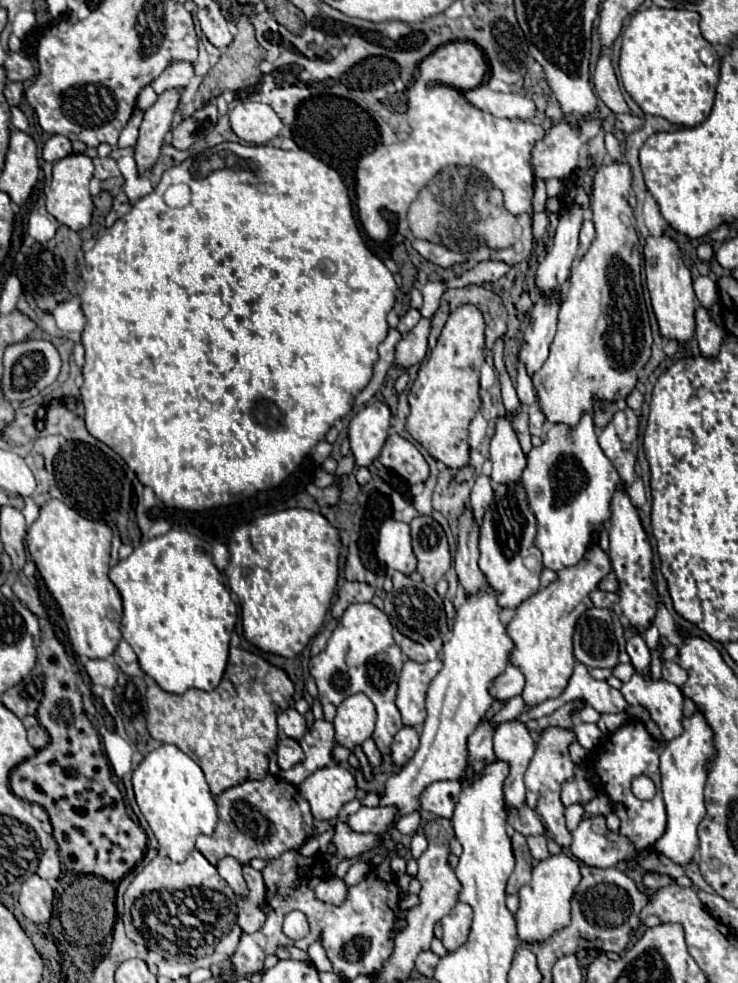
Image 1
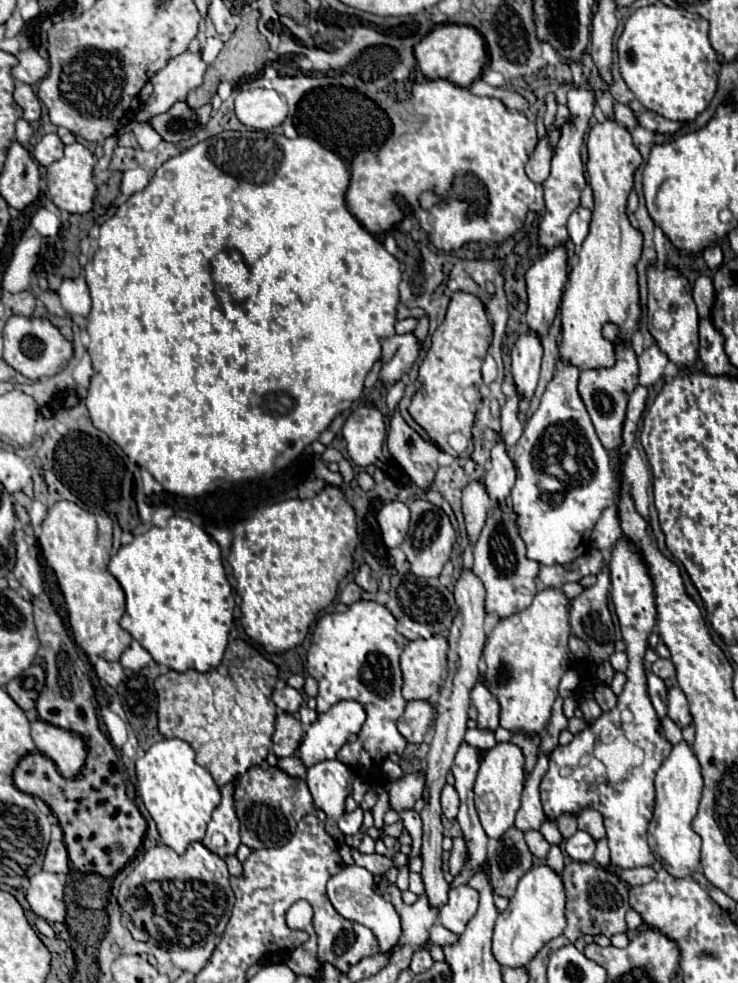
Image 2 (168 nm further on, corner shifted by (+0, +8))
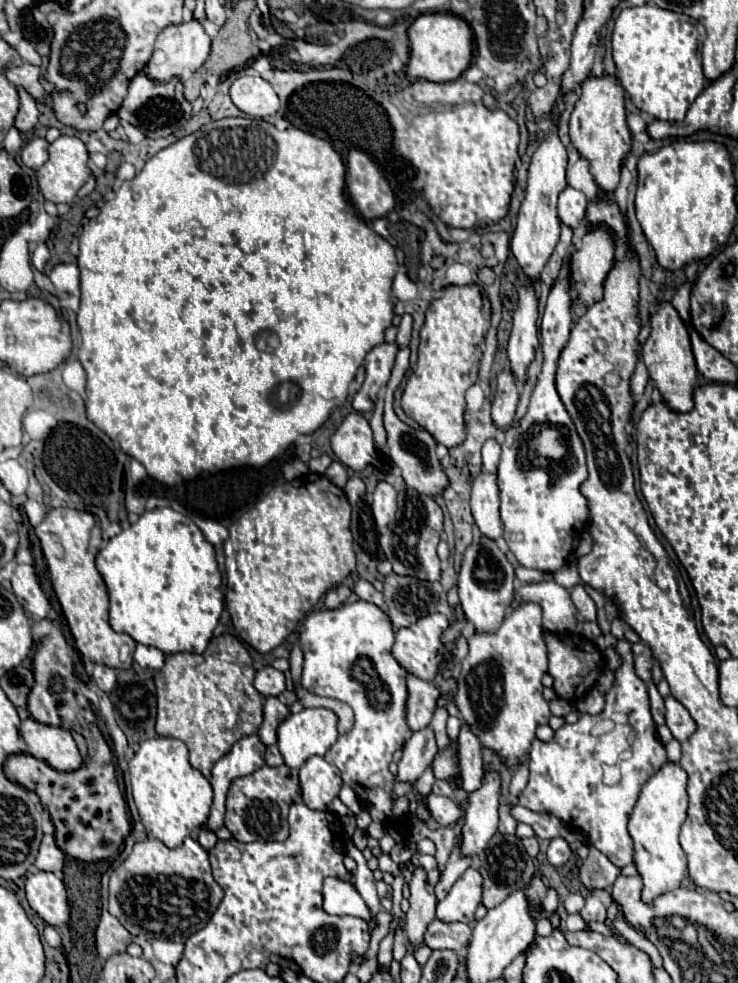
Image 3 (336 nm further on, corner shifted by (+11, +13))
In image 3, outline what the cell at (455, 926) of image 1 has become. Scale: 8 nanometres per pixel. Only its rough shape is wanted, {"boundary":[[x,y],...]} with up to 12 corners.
{"boundary":[[469,867],[437,903],[437,919],[469,923],[483,877]]}

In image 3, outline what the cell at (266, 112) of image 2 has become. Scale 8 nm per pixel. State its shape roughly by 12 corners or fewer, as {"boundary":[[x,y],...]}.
{"boundary":[[237,77],[233,103],[249,117],[269,117],[279,97],[261,77]]}

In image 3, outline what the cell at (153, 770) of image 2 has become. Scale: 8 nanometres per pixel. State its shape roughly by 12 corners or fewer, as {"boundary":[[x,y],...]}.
{"boundary":[[171,737],[129,761],[149,837],[175,849],[205,825],[213,789]]}

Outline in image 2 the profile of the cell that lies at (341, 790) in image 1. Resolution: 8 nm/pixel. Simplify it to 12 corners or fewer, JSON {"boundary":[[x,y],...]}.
{"boundary":[[338,760],[308,768],[306,784],[346,864],[350,847],[337,827],[354,772]]}

